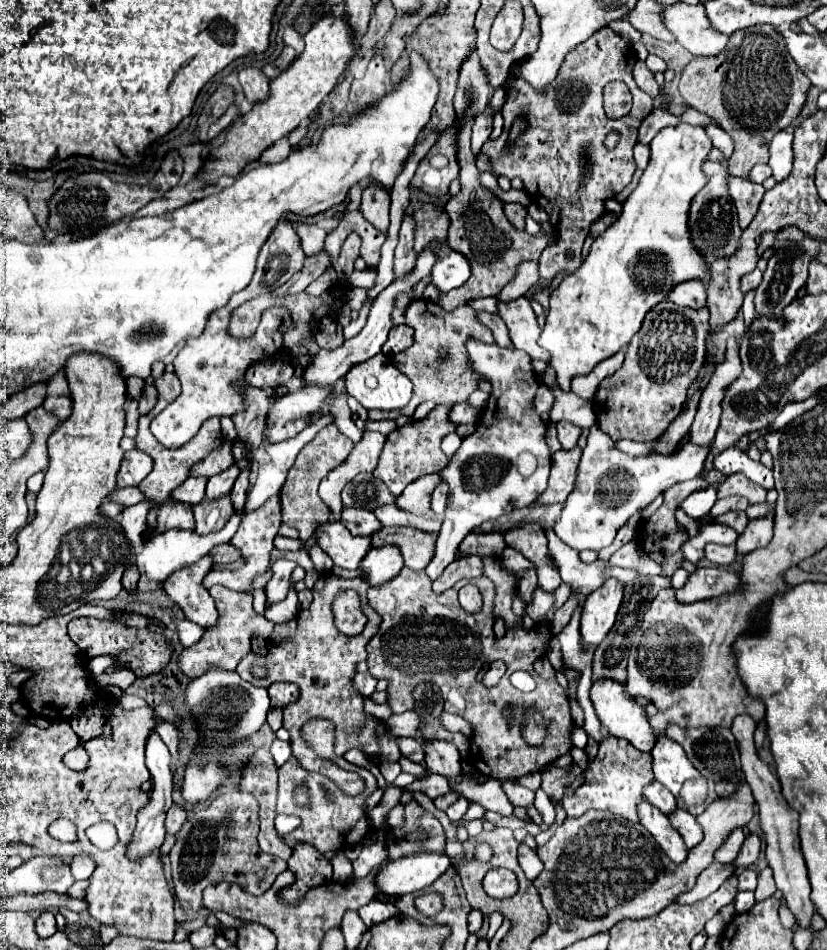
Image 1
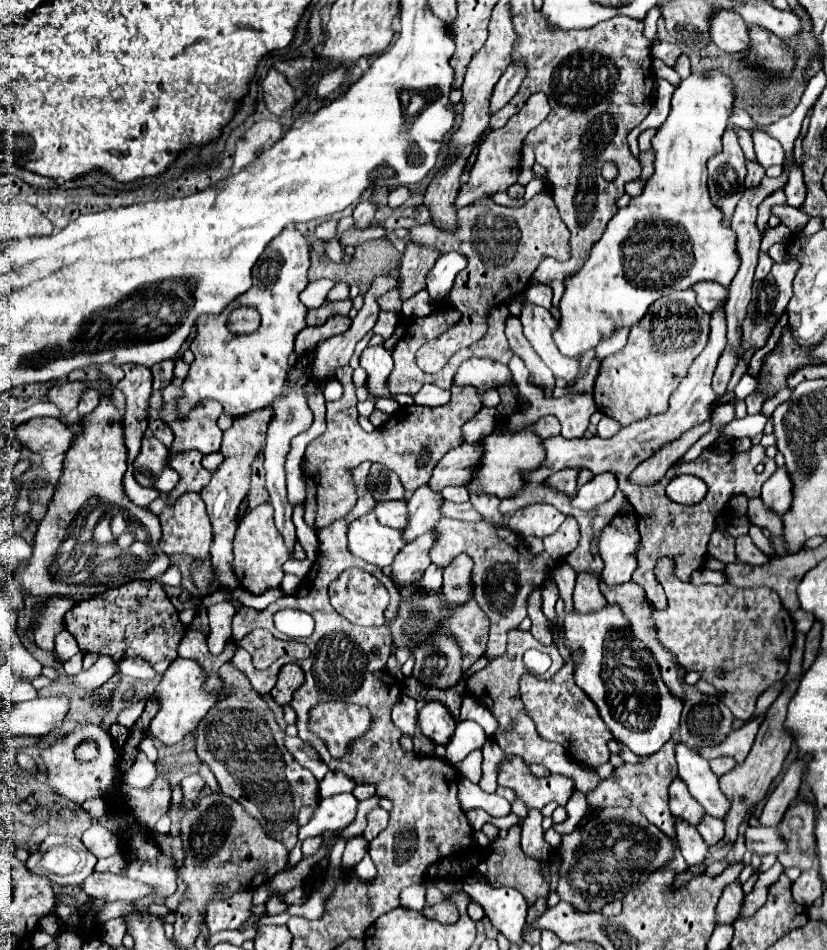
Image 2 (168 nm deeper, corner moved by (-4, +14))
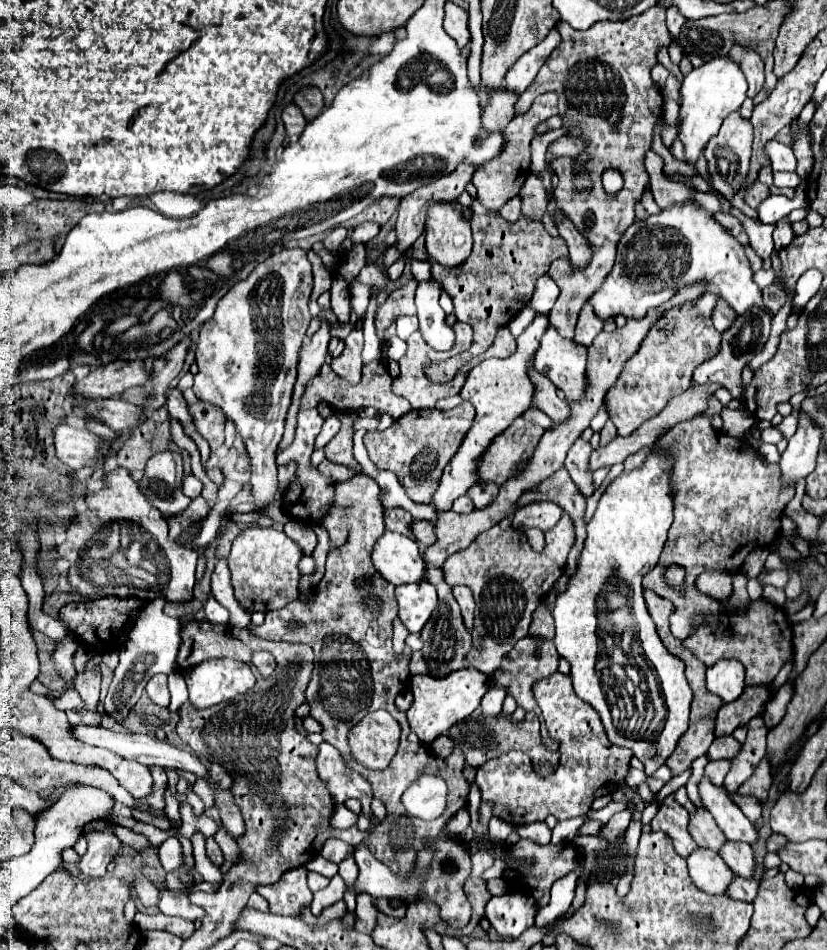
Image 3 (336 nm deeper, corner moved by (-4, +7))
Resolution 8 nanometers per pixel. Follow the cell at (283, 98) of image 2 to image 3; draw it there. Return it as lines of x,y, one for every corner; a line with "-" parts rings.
289,105
289,107
283,109
283,123
285,123
287,135
291,139
297,139
297,137
301,137
301,131
305,129
307,119
303,117
303,113
297,105

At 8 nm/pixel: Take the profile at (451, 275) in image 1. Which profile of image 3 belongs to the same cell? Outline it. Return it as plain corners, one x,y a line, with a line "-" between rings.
423,281
417,287
415,293
415,305
417,305
417,319
419,319
419,331
429,343
429,347
437,351
449,351
455,345
455,333
453,327
447,325
447,315
439,305
441,295
441,283
439,281

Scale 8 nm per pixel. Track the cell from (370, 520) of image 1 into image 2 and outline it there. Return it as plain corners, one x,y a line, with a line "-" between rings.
387,500
385,504
377,502
377,508
373,508
377,522
389,526
389,528
403,528
407,522
407,504
403,500

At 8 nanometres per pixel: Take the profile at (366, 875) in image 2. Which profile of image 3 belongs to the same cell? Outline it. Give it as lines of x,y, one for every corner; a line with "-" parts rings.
359,895
357,897
357,915
359,915
359,921
355,923
357,931
371,933
375,927
375,915
377,915
377,911
373,909
373,897
371,895

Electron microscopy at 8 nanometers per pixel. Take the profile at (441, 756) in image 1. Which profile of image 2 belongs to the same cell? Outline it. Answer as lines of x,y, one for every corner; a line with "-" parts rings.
427,702
419,712
421,732
437,744
449,744
455,734
457,722
449,710
439,702

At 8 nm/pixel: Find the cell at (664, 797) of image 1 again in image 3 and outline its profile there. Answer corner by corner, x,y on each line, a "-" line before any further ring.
697,809
697,813
691,815
689,831
691,831
695,843
703,849
711,849
711,851
719,853
719,847
723,847
723,843
727,843
725,835
717,827
713,815
709,815
709,811
705,811
705,809

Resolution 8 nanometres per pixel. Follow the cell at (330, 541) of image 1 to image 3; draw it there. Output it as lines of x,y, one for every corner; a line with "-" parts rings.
385,531
371,557
375,569
393,585
421,583
425,579
425,563
417,551
417,543
405,535

